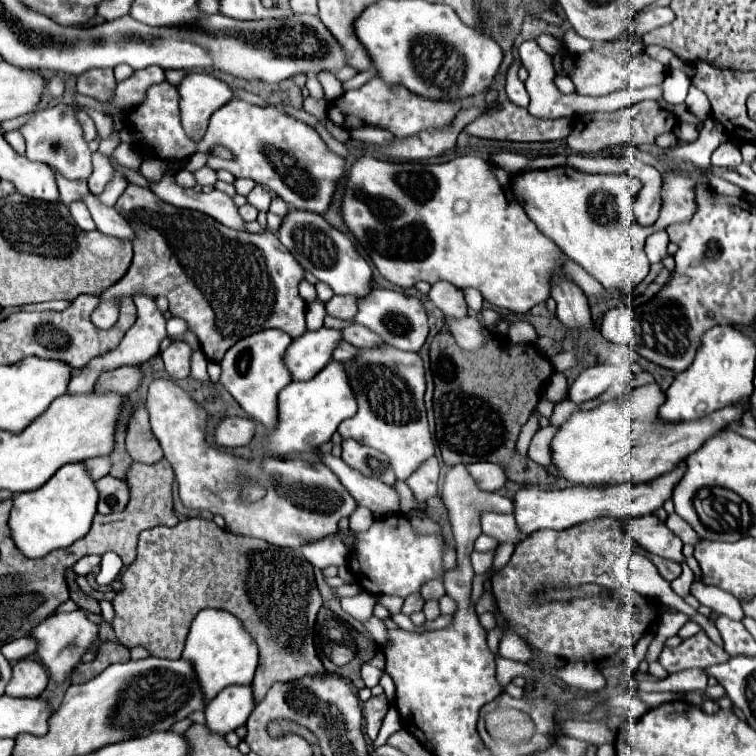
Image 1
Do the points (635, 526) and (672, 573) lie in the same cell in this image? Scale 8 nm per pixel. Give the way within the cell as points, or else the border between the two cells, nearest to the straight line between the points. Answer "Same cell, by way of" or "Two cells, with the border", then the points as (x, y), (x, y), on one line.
Two cells, with the border (649, 554), (659, 555), (660, 557), (673, 559), (676, 560), (678, 563), (681, 563)

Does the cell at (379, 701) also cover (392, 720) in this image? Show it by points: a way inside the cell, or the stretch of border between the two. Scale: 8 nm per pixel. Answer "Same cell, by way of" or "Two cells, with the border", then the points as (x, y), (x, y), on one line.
Two cells, with the border (374, 741), (378, 738), (380, 729), (382, 728), (384, 717), (386, 717), (386, 715), (388, 714), (390, 705)

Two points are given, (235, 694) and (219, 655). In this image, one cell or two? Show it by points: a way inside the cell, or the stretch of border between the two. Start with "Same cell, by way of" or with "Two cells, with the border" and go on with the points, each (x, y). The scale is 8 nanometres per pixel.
Two cells, with the border (207, 702), (210, 702), (216, 695), (218, 695), (218, 693), (220, 693), (220, 691), (223, 691), (226, 687), (229, 687), (230, 685), (252, 684)

